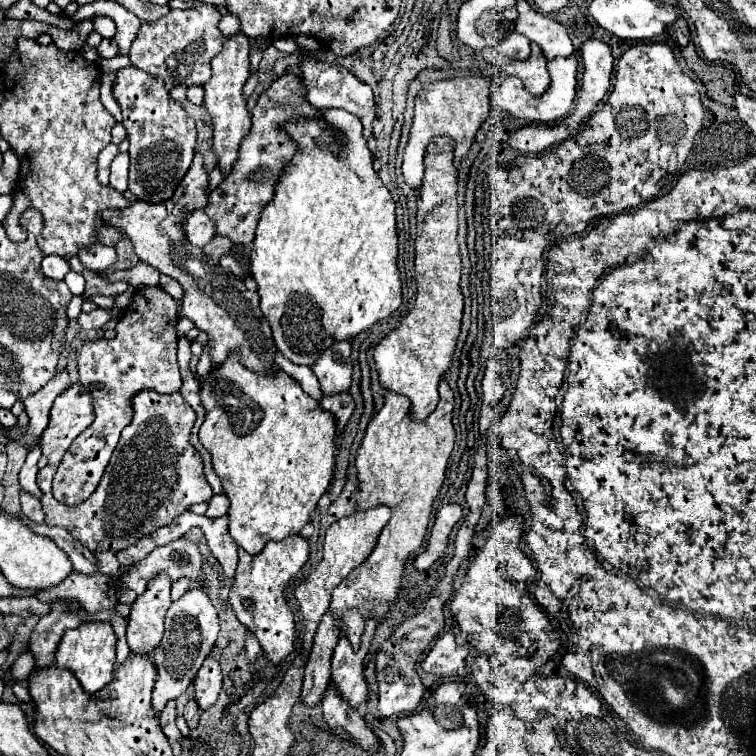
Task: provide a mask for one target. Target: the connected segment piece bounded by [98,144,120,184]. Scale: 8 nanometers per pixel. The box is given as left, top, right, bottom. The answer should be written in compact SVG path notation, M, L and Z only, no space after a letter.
M108 144L108 146L100 152L100 156L98 156L98 180L100 180L102 184L108 184L110 164L112 164L114 156L118 156L118 154L120 154L120 150L118 150L116 144Z

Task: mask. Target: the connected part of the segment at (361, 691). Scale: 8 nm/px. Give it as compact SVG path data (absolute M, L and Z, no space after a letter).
M368 620L358 652L352 650L346 638L338 640L338 646L334 648L332 682L336 686L338 696L346 700L352 708L358 708L368 698L368 688L362 674L362 662L364 662L364 656L368 654L374 630L376 630L376 622Z

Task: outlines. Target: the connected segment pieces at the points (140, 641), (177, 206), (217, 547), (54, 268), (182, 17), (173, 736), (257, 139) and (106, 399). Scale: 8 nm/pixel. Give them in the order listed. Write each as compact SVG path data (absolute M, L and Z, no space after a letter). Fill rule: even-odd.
M160 572L154 580L150 580L144 594L136 598L132 604L132 612L128 616L128 646L132 652L148 654L152 652L164 632L164 616L170 608L170 584L172 580Z
M196 154L190 170L178 184L174 196L164 200L162 204L150 204L146 200L134 200L124 210L106 210L102 218L106 224L120 228L134 244L134 252L138 258L162 274L172 276L184 288L184 308L182 316L194 320L198 330L208 332L208 342L212 346L212 364L220 364L226 360L230 350L244 350L242 364L254 372L270 372L278 370L274 364L274 340L270 326L266 324L260 312L260 296L254 286L238 280L232 272L226 272L220 264L214 264L210 256L206 256L198 246L186 242L184 224L190 210L204 208L208 202L208 194L204 188L208 184L208 174L202 168L202 156Z
M190 512L182 520L188 522L188 526L200 524L200 528L206 534L206 544L212 550L214 558L220 562L224 574L228 578L234 578L234 570L236 570L236 564L238 564L238 552L236 552L238 546L228 536L230 534L228 532L228 516L222 516L222 518L216 518L216 520L200 516L200 522L198 522L198 516Z
M50 254L50 256L44 256L42 260L42 272L52 280L62 280L68 270L70 270L70 264L62 260L62 256Z
M198 2L198 8L170 10L166 16L162 16L162 20L156 20L154 24L142 22L128 54L132 66L162 80L168 92L180 84L186 88L206 84L206 80L210 80L212 76L210 60L220 52L222 44L226 42L226 36L218 28L220 18L222 14L216 6Z
M176 702L166 704L166 708L162 710L162 716L160 716L158 720L160 720L162 732L164 732L170 740L174 740L174 742L180 742L180 740L182 740L182 734L180 734L180 730L176 728Z
M286 74L278 78L256 102L252 110L252 130L242 140L240 156L230 172L230 176L210 194L210 208L206 214L216 224L216 234L232 240L234 244L252 244L256 224L260 220L260 210L272 200L274 184L284 168L284 162L290 160L296 150L294 142L278 128L278 124L286 120L294 120L298 116L314 116L316 108L310 106L304 98L304 90L300 78L296 74Z
M140 288L116 326L116 338L86 342L78 350L76 360L80 382L92 392L96 420L70 444L56 470L52 494L58 502L76 506L96 490L122 428L132 420L130 398L134 392L150 388L160 394L174 394L180 390L182 380L176 364L176 322L176 304L164 290ZM90 384L98 384L98 388L90 388Z

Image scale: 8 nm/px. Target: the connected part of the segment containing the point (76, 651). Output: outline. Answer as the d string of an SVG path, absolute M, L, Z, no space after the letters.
M84 622L76 630L66 630L62 642L56 650L56 666L68 668L80 680L88 694L100 692L110 684L112 672L116 668L116 634L110 622Z

